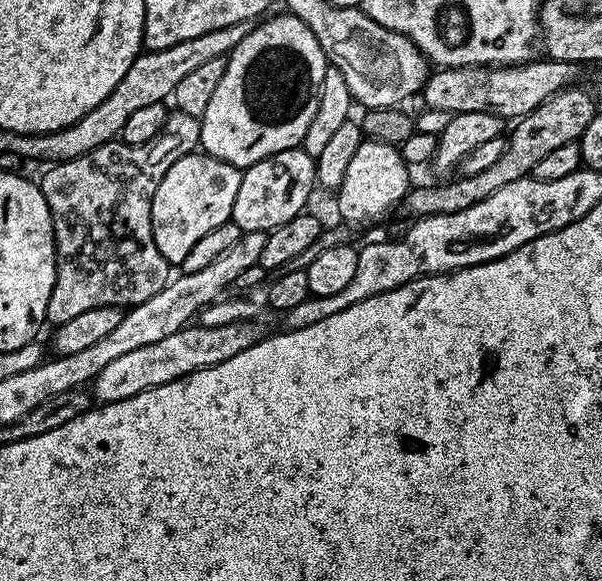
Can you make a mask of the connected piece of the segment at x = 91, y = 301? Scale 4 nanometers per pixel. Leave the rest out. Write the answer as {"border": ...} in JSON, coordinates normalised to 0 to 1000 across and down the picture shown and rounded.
{"border":[[[291,189],[279,198],[271,225],[246,248],[169,248],[140,269],[91,279],[80,287],[85,291],[68,308],[71,339],[85,363],[91,398],[91,491],[81,506],[80,559],[106,558],[115,547],[128,547],[128,540],[141,540],[141,534],[168,527],[209,534],[254,513],[254,506],[277,491],[287,461],[267,430],[261,430],[251,394],[251,349],[281,286],[332,253],[332,212],[332,201]]]}

